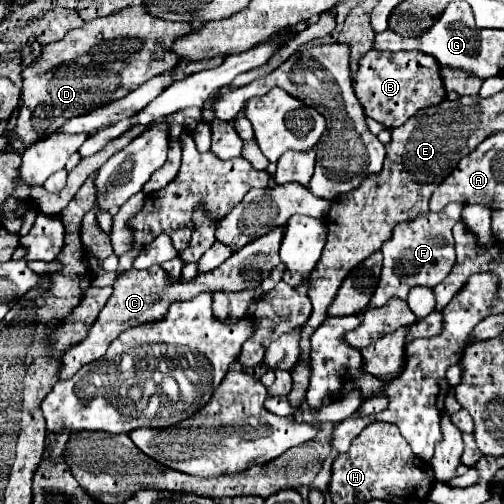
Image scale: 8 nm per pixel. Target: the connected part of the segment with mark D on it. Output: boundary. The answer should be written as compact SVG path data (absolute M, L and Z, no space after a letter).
M127 7L121 9L119 13L113 13L109 17L101 17L95 21L89 21L83 25L83 29L73 29L69 31L61 41L51 43L43 49L43 55L23 71L23 103L19 107L19 117L17 117L17 127L13 129L13 139L7 147L7 151L13 151L21 155L31 143L43 139L49 133L55 133L67 119L79 117L85 113L91 113L93 109L107 105L115 99L125 97L133 89L137 89L141 83L149 81L151 77L163 75L171 69L175 69L181 61L177 53L173 53L173 41L177 37L193 33L193 25L189 23L173 23L165 21L159 17L149 15L147 7Z

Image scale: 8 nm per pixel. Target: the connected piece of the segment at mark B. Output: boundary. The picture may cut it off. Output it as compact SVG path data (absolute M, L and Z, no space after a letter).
M367 51L359 61L355 75L355 93L361 99L365 115L381 123L385 129L403 125L413 113L429 105L437 105L445 99L445 87L439 77L439 65L435 57L421 51Z

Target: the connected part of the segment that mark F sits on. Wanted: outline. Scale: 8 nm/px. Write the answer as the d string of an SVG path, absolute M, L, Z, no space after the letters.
M449 203L443 211L439 213L427 213L419 215L409 221L401 221L393 227L391 239L387 239L381 247L383 253L383 277L377 283L377 289L367 305L367 309L373 307L383 307L389 299L397 297L401 301L407 301L409 289L415 285L423 285L433 289L439 285L455 265L455 241L453 241L453 225L461 217L463 205Z

